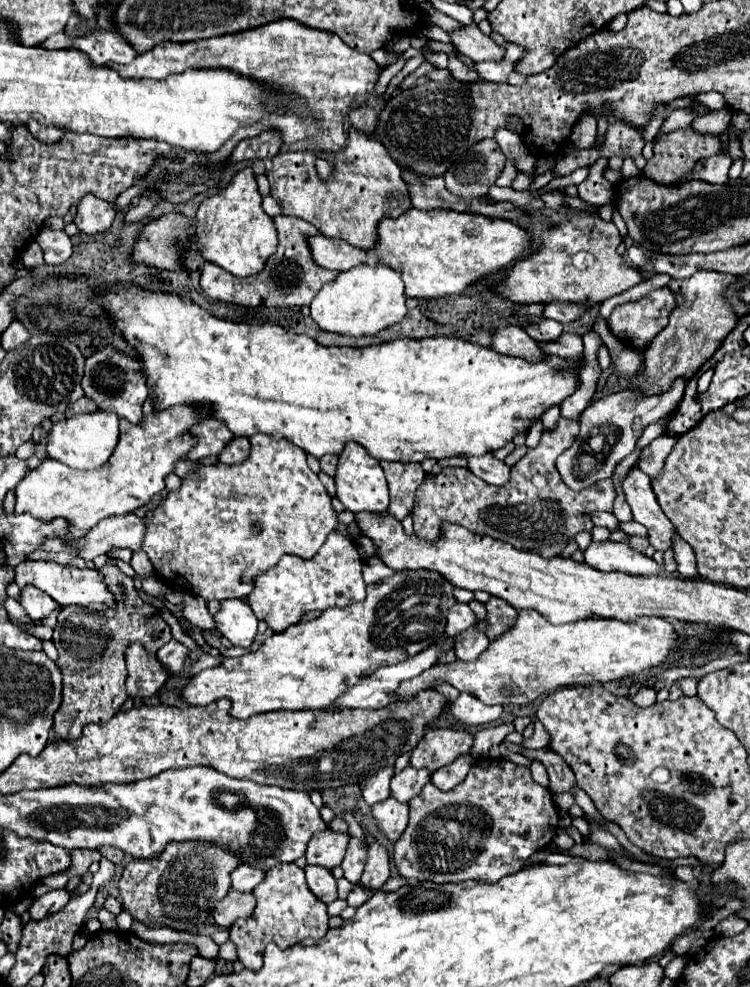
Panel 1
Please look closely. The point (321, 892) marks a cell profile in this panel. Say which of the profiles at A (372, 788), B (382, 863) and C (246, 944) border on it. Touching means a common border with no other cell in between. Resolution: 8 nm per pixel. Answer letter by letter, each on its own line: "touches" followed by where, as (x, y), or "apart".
A: apart
B: apart
C: touches (310, 889)

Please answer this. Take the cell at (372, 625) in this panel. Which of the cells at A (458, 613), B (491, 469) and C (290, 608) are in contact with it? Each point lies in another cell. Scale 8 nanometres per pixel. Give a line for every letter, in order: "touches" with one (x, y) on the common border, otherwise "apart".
A: touches (446, 616)
B: apart
C: touches (349, 604)

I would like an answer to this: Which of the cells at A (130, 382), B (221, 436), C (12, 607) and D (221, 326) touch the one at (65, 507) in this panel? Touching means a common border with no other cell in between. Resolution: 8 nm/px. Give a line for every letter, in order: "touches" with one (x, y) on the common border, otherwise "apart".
A: touches (132, 422)
B: touches (193, 436)
C: apart
D: touches (186, 404)

